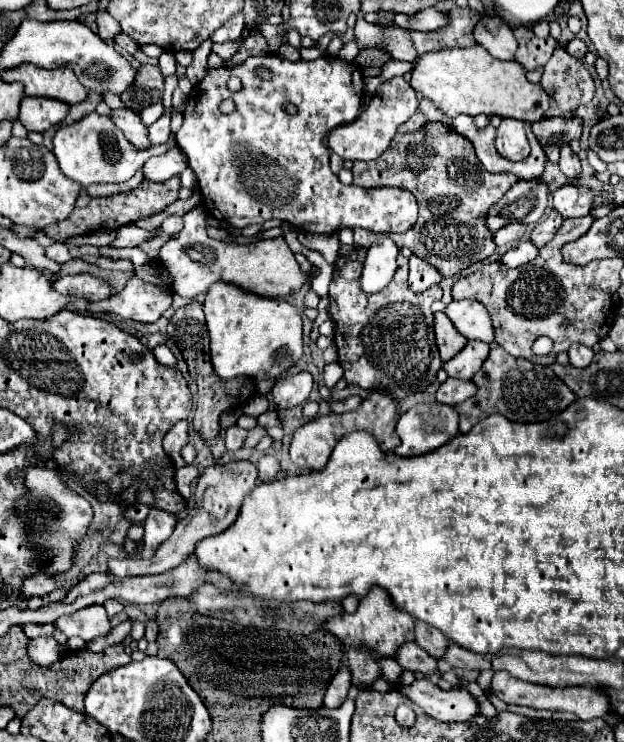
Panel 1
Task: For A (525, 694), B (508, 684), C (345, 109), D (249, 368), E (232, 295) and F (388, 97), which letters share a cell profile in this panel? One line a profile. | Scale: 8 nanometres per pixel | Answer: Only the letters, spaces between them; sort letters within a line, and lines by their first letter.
A B
C
D E
F

